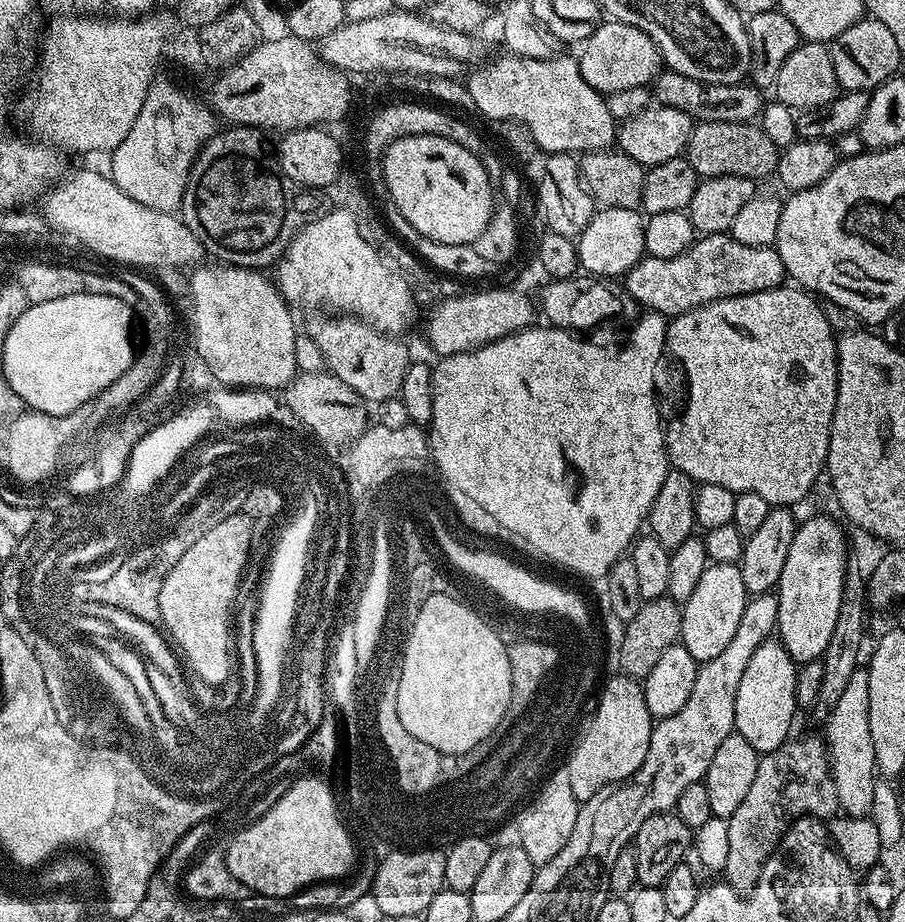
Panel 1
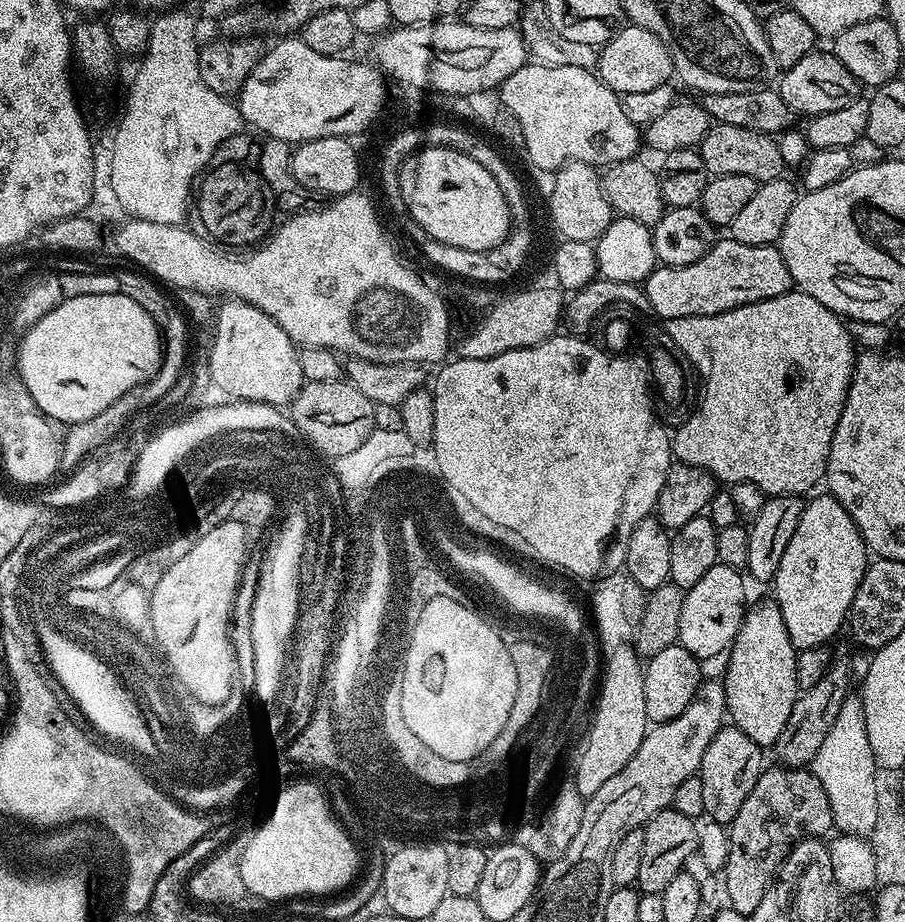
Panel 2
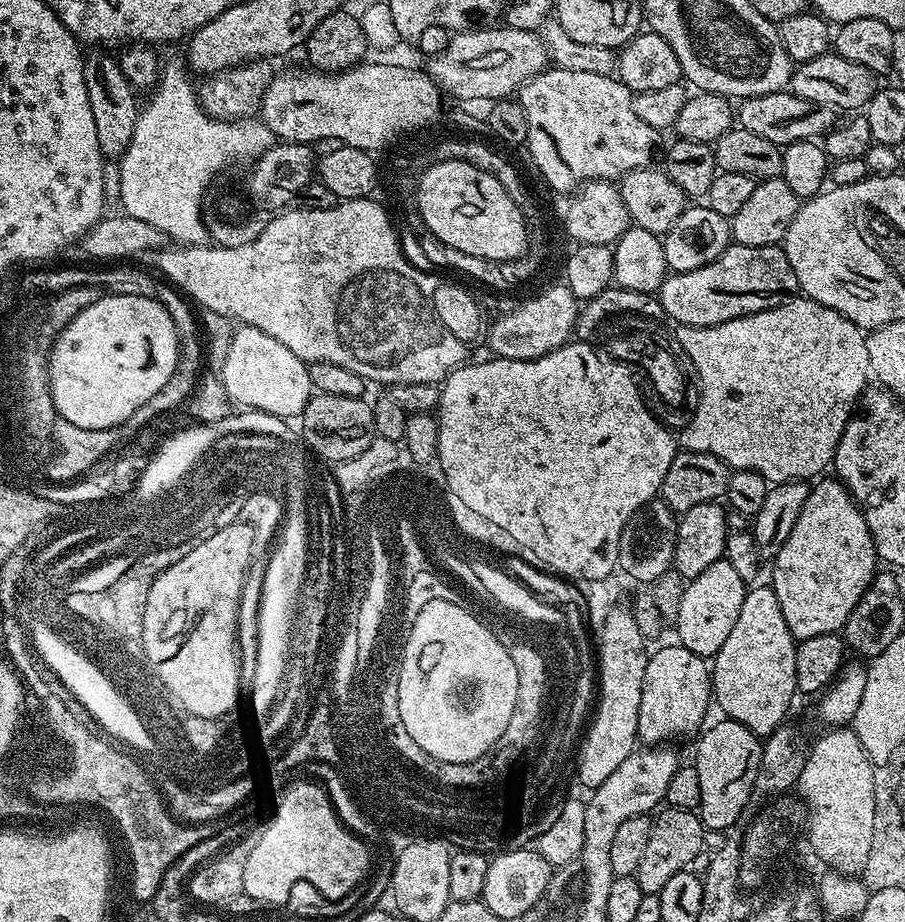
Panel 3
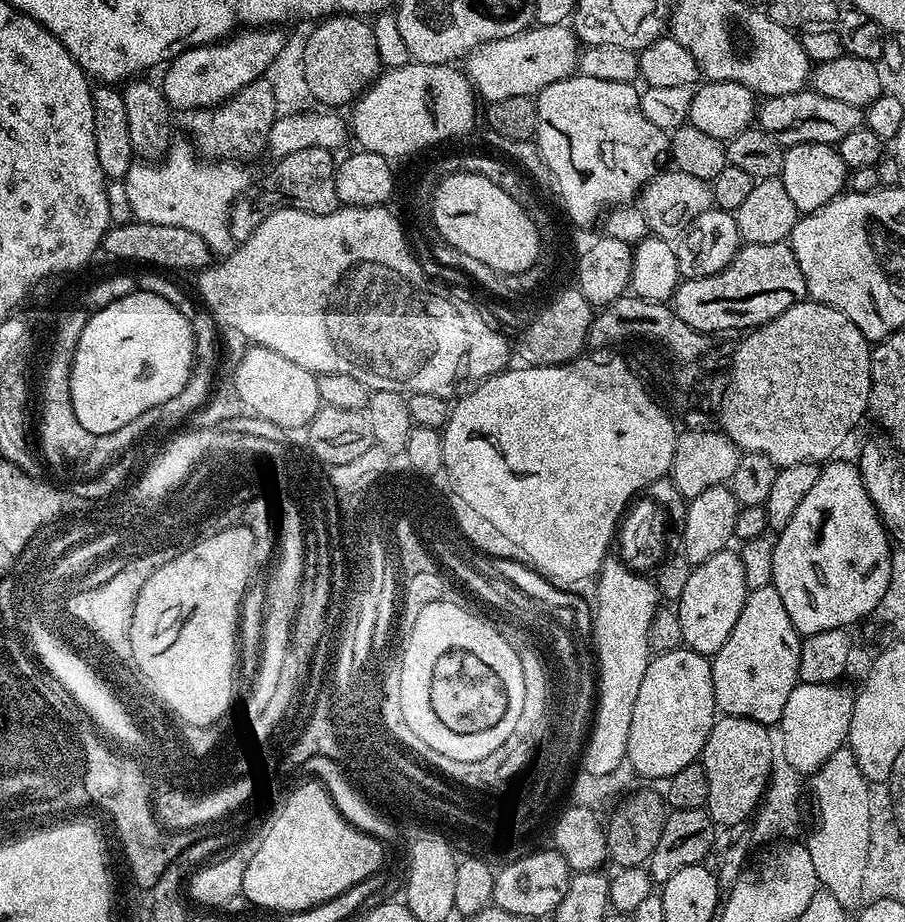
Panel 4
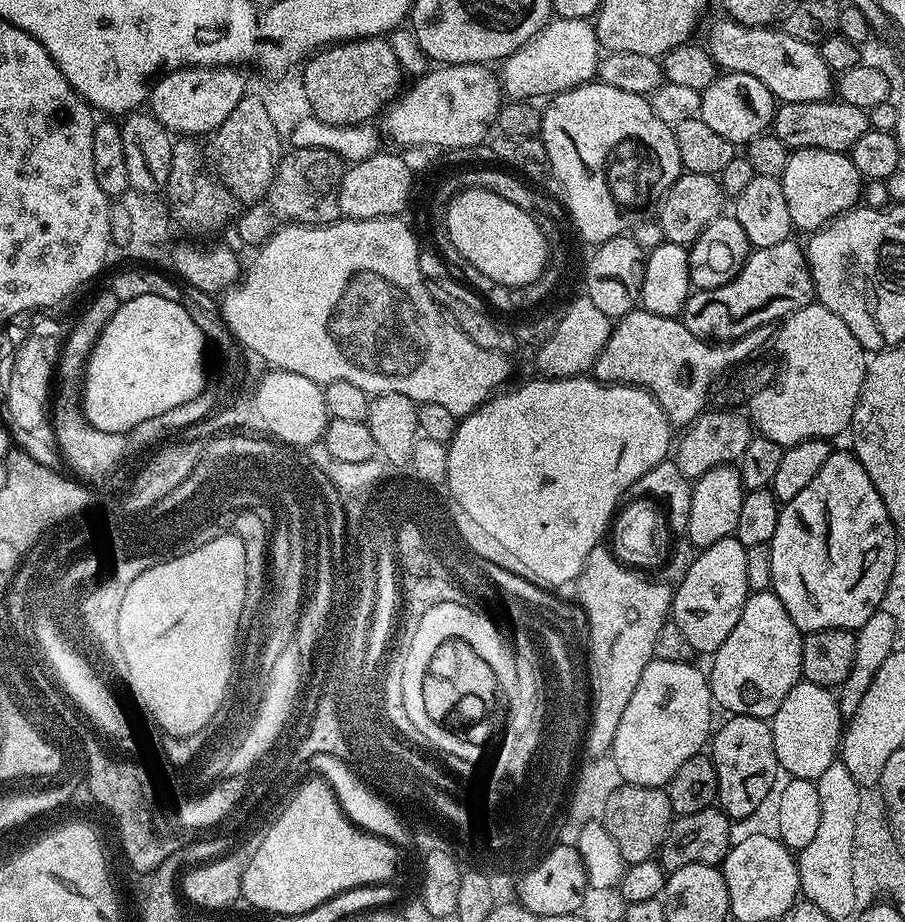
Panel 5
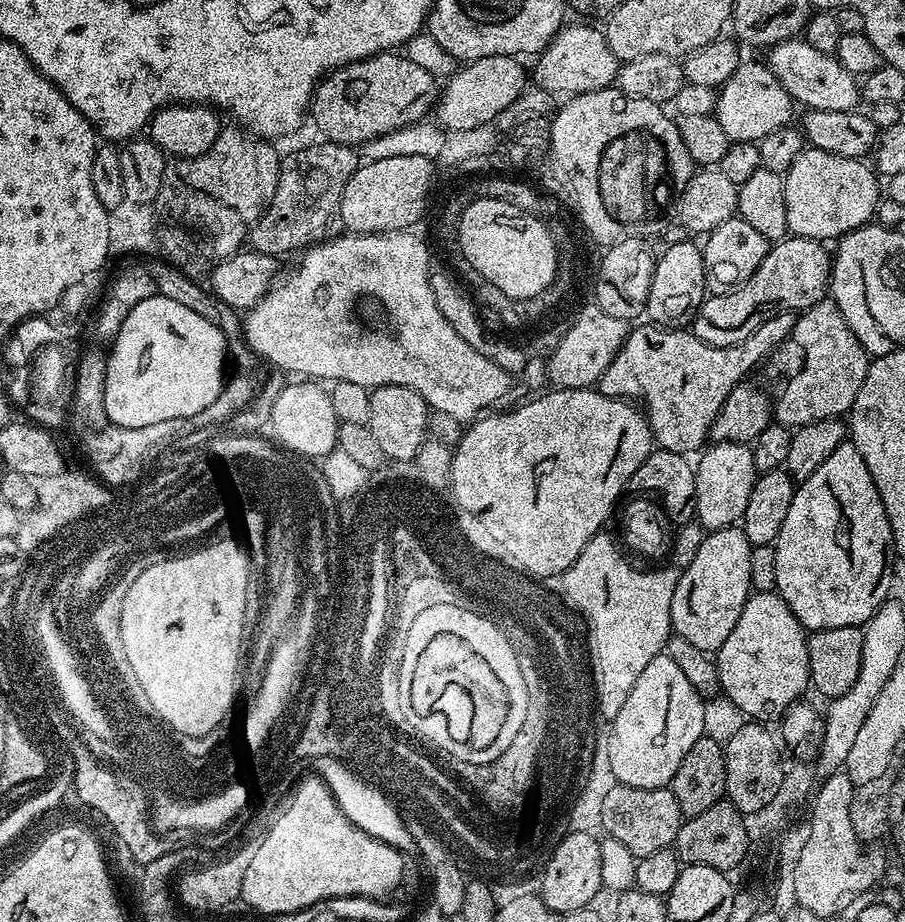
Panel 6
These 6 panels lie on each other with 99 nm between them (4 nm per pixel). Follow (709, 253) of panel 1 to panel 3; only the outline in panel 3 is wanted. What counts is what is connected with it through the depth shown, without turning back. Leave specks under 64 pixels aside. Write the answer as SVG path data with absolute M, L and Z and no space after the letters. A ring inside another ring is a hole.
M733 242L714 262L698 266L698 270L671 273L662 282L658 299L664 316L676 320L677 325L713 328L734 318L770 310L793 299L800 291L798 277L779 243L744 246Z

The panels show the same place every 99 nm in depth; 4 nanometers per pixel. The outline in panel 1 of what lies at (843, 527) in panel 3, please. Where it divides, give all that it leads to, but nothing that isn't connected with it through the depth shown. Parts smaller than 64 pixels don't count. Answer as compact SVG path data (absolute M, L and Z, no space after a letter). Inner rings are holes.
M812 516L797 527L794 542L790 542L790 554L786 554L786 566L782 566L782 578L774 592L778 598L778 639L797 665L821 659L829 645L837 625L849 561L848 540L838 521L828 516Z

